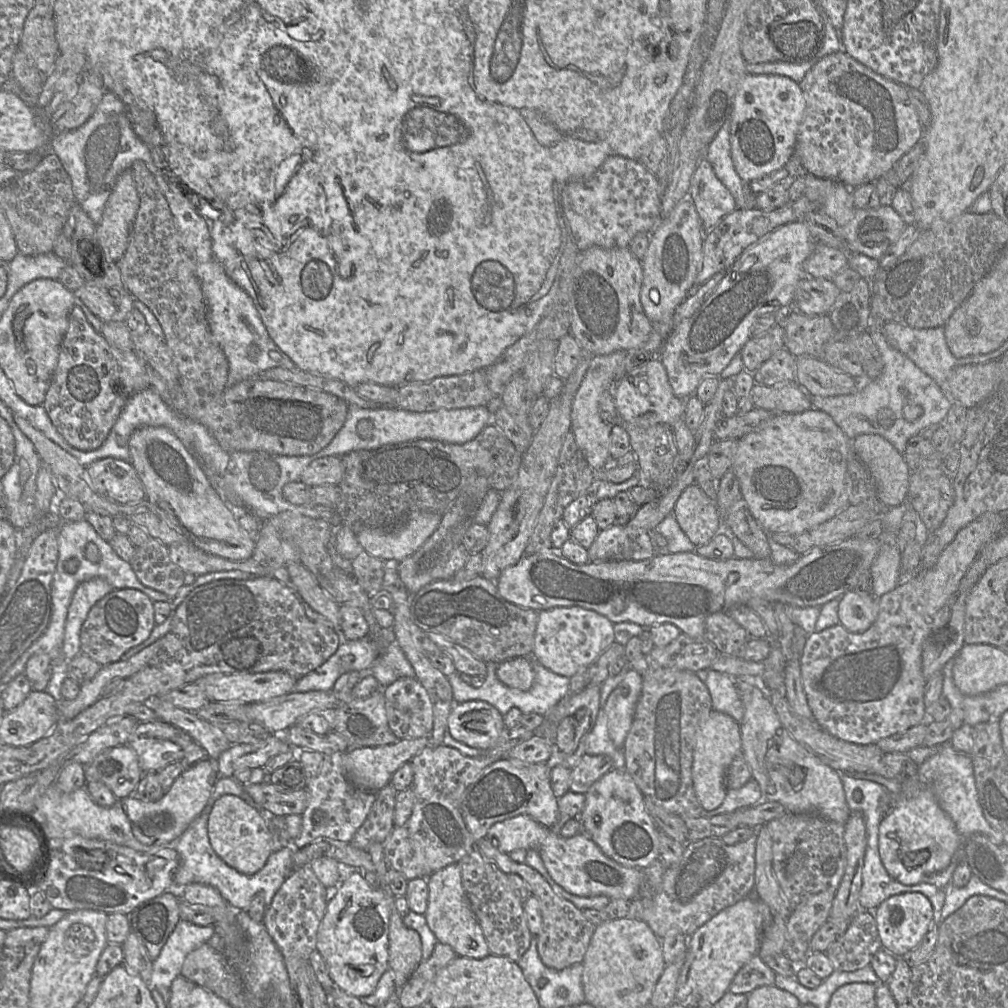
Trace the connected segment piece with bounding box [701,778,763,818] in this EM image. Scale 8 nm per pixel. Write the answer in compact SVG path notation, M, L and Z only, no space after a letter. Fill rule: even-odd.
M752 778L739 789L727 790L726 797L721 806L712 811L704 810L701 816L710 818L725 813L732 813L739 809L754 806L762 800L760 786L758 782Z

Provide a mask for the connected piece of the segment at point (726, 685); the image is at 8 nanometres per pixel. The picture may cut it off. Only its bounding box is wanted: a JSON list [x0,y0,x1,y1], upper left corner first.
[705,668,744,724]

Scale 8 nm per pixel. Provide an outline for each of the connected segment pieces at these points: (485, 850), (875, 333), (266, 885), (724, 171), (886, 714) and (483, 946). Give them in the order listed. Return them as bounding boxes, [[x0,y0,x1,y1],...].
[[476,837,596,970],[810,323,954,455],[164,777,295,911],[704,117,747,209],[801,512,1007,745],[419,863,490,959]]

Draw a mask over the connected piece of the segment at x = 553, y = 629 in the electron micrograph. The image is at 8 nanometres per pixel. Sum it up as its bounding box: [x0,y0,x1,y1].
[532,606,614,678]

